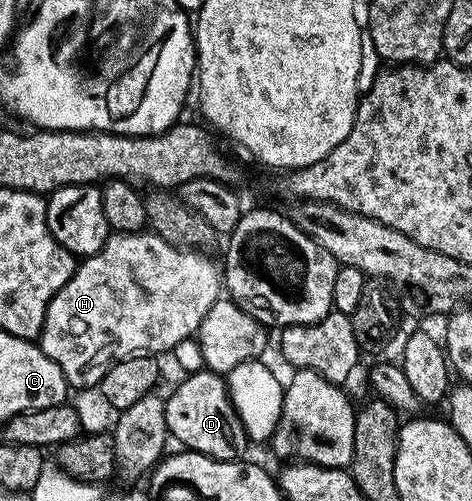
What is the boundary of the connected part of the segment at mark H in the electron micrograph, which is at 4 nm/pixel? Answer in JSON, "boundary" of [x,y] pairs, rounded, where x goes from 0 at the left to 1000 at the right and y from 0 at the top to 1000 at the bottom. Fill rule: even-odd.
{"boundary":[[[314,457],[292,463],[231,467],[229,479],[216,489],[216,497],[208,505],[184,511],[163,531],[159,545],[148,553],[148,561],[140,561],[140,569],[131,569],[131,577],[123,577],[123,585],[106,601],[106,609],[93,627],[93,647],[89,649],[81,691],[97,705],[97,713],[106,713],[106,721],[114,721],[131,737],[146,774],[201,774],[216,760],[222,745],[250,721],[271,717],[278,709],[337,711],[341,707],[339,701],[362,703],[386,681],[409,675],[422,663],[428,649],[428,633],[436,633],[436,625],[445,625],[445,609],[453,609],[470,589],[468,535],[462,531],[460,519],[456,525],[453,519],[439,517],[432,509],[439,507],[426,505],[415,497],[392,497],[360,489],[352,481],[343,481],[343,473],[324,469],[320,459]]]}

